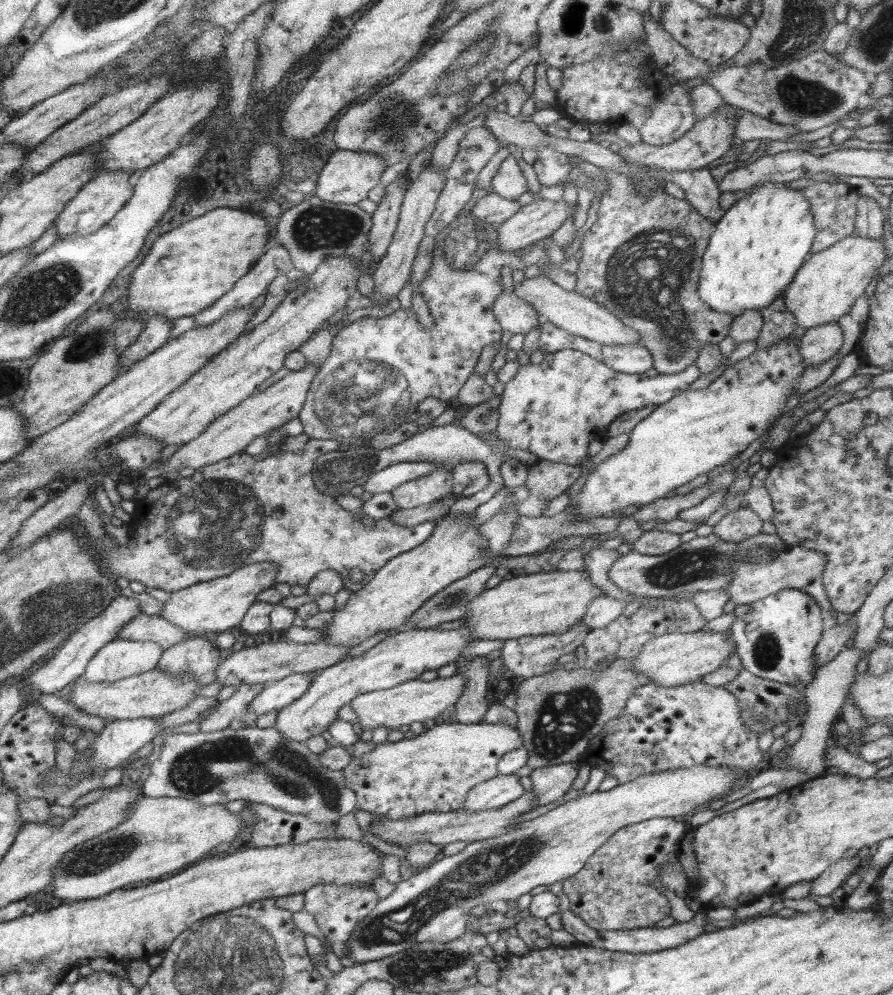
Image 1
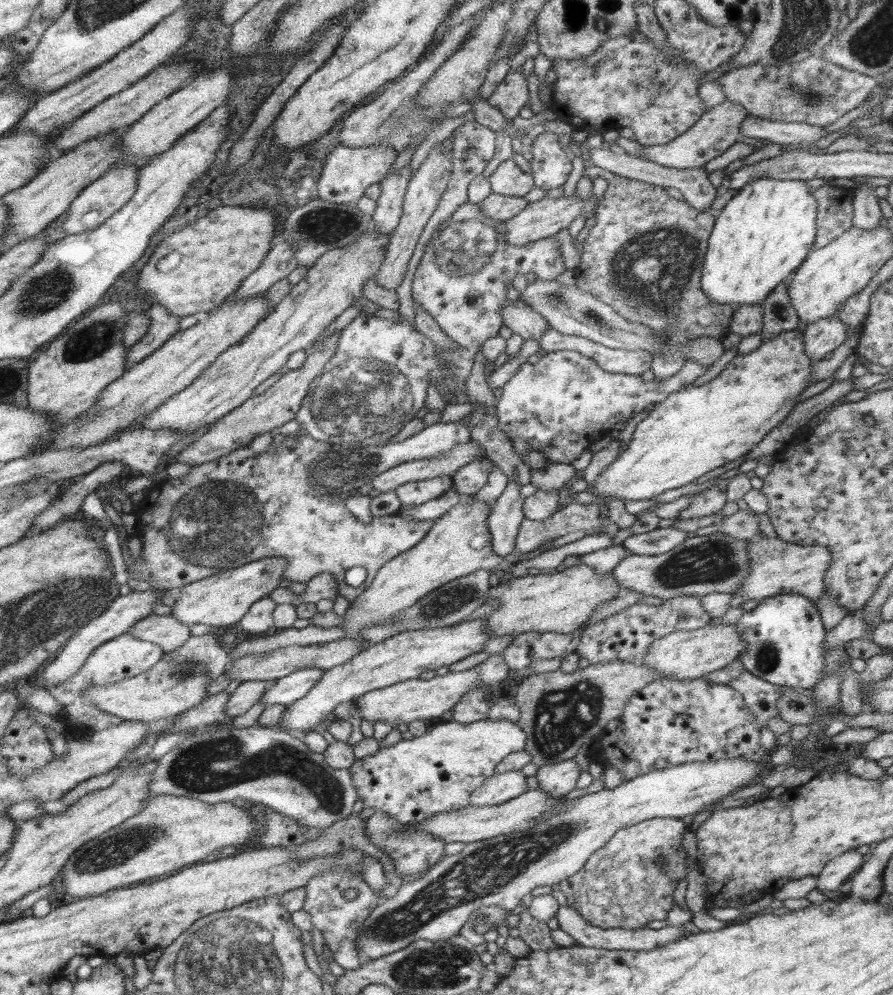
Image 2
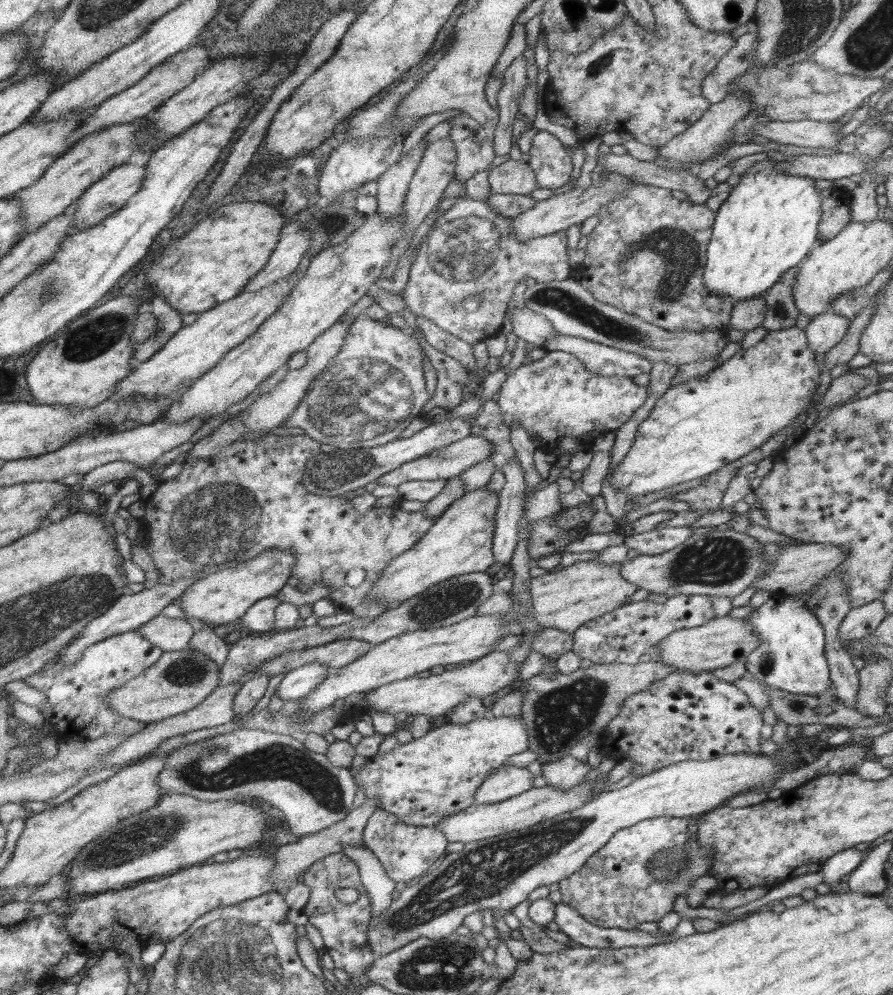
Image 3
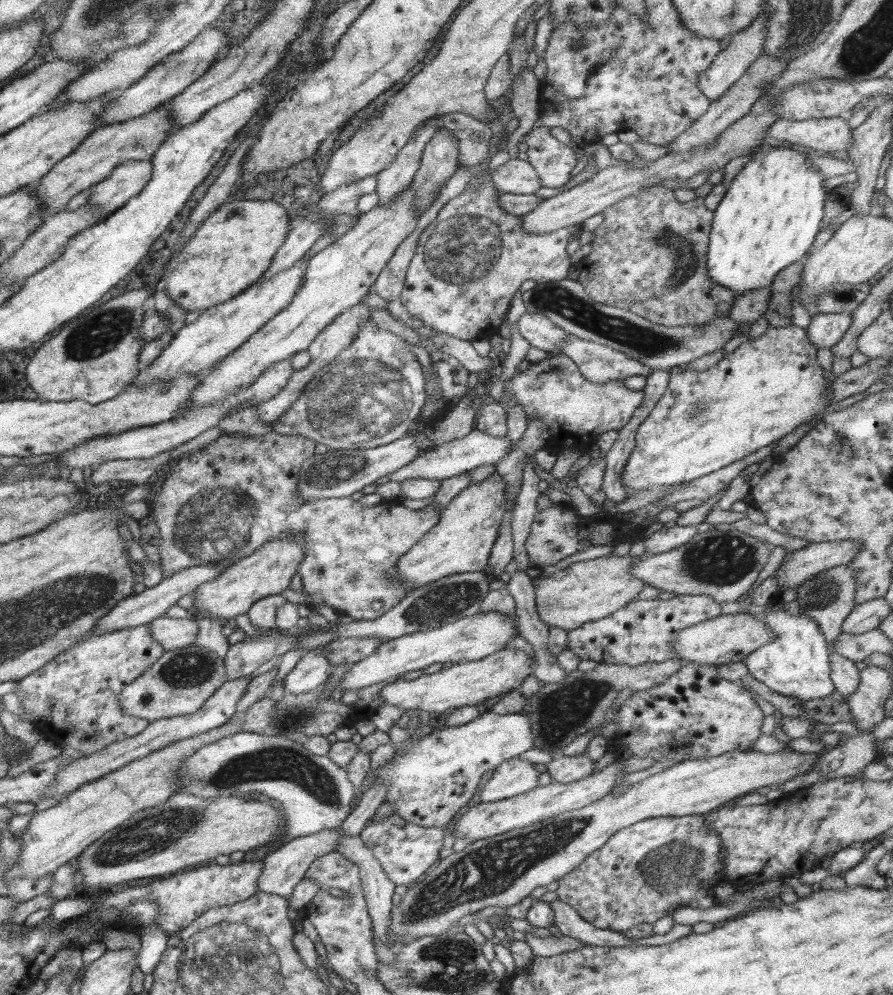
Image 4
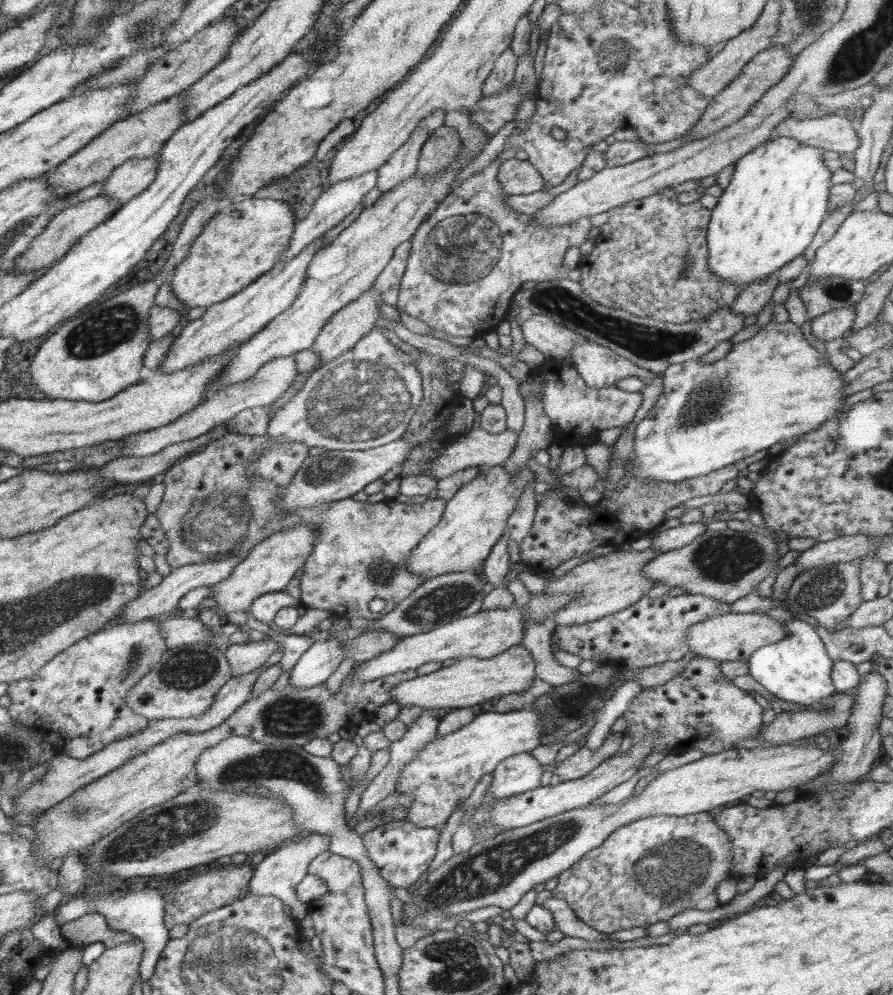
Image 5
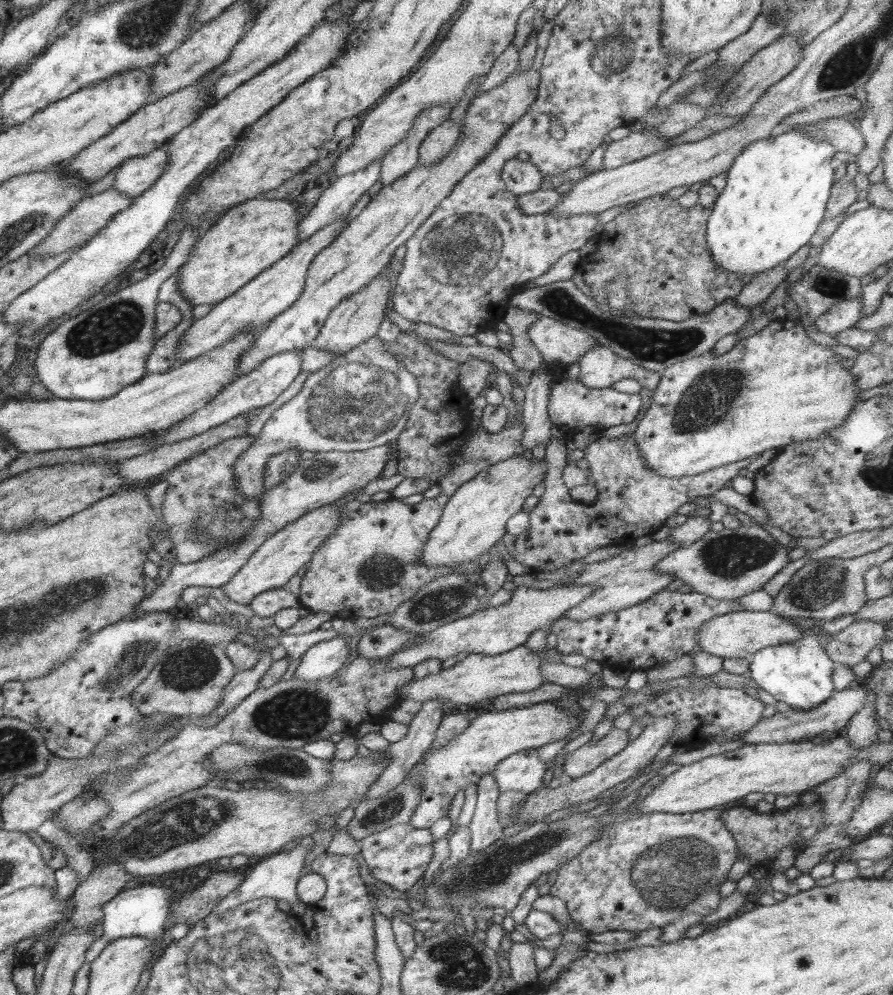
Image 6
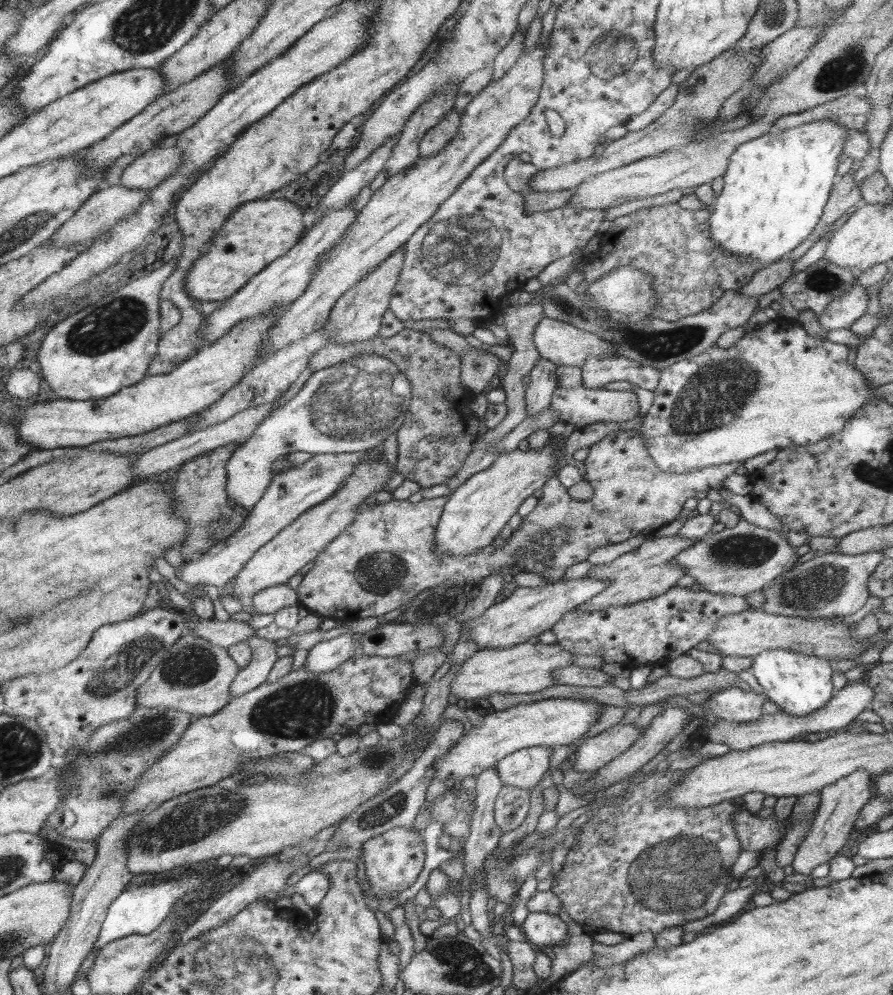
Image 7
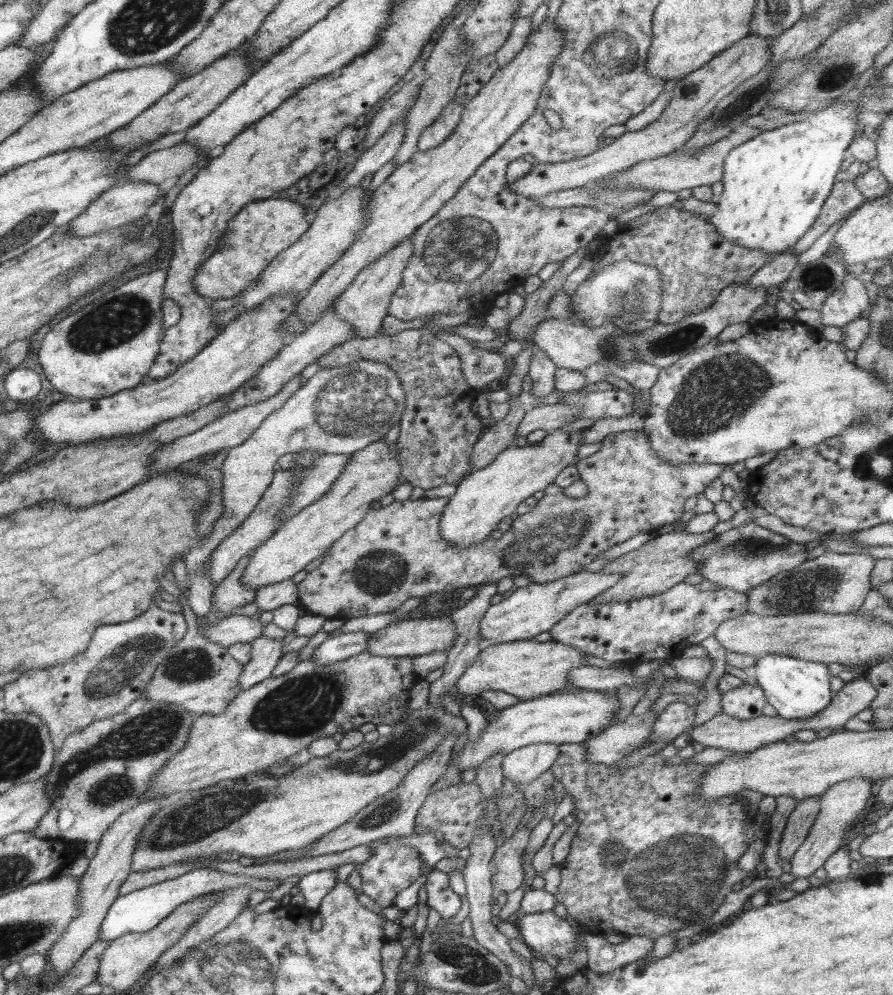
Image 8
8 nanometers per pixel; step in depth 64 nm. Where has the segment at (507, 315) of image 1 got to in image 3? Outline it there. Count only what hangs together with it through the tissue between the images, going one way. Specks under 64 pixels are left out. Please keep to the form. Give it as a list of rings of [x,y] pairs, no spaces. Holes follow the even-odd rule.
[[[528,307],[513,309],[511,322],[513,333],[526,343],[544,349],[546,339],[557,334],[552,323],[541,314],[532,312]]]

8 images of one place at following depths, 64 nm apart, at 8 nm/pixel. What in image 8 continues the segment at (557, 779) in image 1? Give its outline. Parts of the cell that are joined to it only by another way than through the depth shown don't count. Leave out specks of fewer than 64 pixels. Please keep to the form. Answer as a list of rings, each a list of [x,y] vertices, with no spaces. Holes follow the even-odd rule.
[[[656,714],[630,715],[624,722],[612,724],[604,731],[588,738],[586,757],[589,763],[615,765],[646,744],[656,723]]]

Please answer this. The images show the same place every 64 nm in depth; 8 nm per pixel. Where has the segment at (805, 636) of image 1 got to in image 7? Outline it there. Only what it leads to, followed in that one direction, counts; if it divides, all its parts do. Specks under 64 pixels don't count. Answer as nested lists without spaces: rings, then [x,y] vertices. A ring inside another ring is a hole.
[[[781,648],[765,650],[752,659],[751,668],[756,680],[768,695],[768,699],[782,708],[786,715],[796,717],[810,715],[830,701],[835,689],[832,682],[833,662]]]

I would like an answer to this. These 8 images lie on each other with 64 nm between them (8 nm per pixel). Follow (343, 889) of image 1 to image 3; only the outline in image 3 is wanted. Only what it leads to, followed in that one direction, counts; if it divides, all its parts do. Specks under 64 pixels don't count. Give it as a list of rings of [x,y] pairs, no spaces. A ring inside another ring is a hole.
[[[342,852],[329,854],[311,864],[305,872],[304,882],[311,890],[304,912],[308,915],[310,924],[321,932],[324,948],[332,957],[334,968],[345,970],[349,976],[363,974],[371,967],[376,957],[367,943],[367,932],[372,917],[371,902],[358,877],[356,863]],[[337,888],[355,888],[359,892],[359,898],[351,904],[342,903],[334,895]]]

